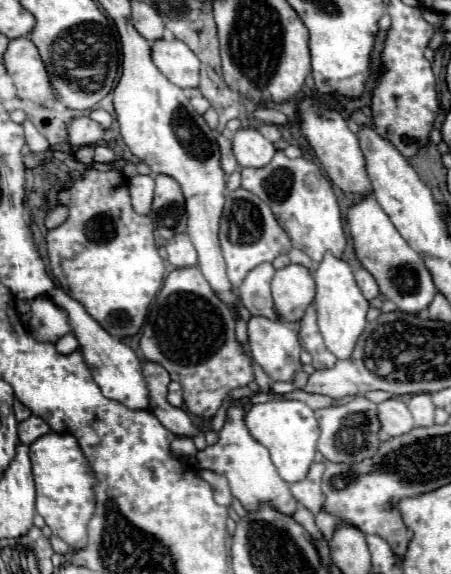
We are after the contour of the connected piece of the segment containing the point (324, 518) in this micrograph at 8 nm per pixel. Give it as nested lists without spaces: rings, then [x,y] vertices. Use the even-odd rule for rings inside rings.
[[[320,511],[320,513],[316,515],[316,525],[320,527],[320,531],[324,531],[324,537],[330,541],[332,531],[334,531],[334,527],[336,527],[336,517],[330,515],[330,513],[326,513],[326,511]]]

